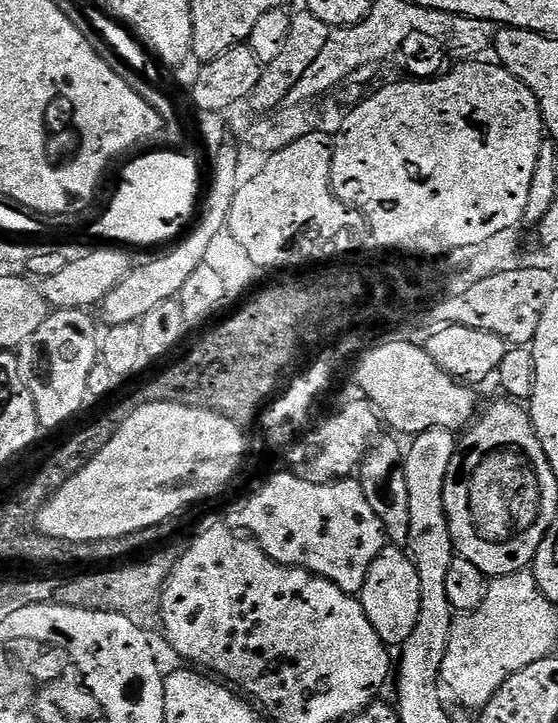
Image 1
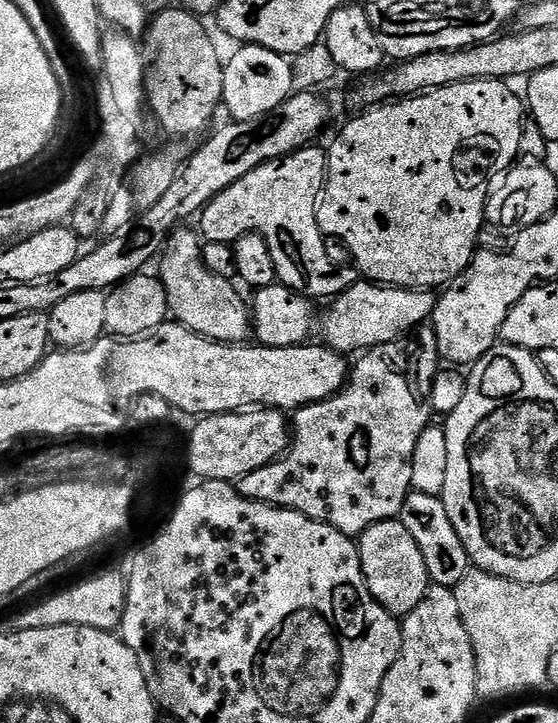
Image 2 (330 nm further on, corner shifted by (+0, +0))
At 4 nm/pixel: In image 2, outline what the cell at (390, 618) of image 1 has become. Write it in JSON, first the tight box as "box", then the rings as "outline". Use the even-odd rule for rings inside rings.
{"box":[358,518,430,617],"outline":[[[399,518],[383,520],[358,537],[358,547],[362,574],[372,597],[394,617],[410,615],[418,602],[426,598],[426,590],[430,587],[426,562],[422,558],[422,550],[418,550],[418,542],[414,542],[414,534],[406,530]]]}

